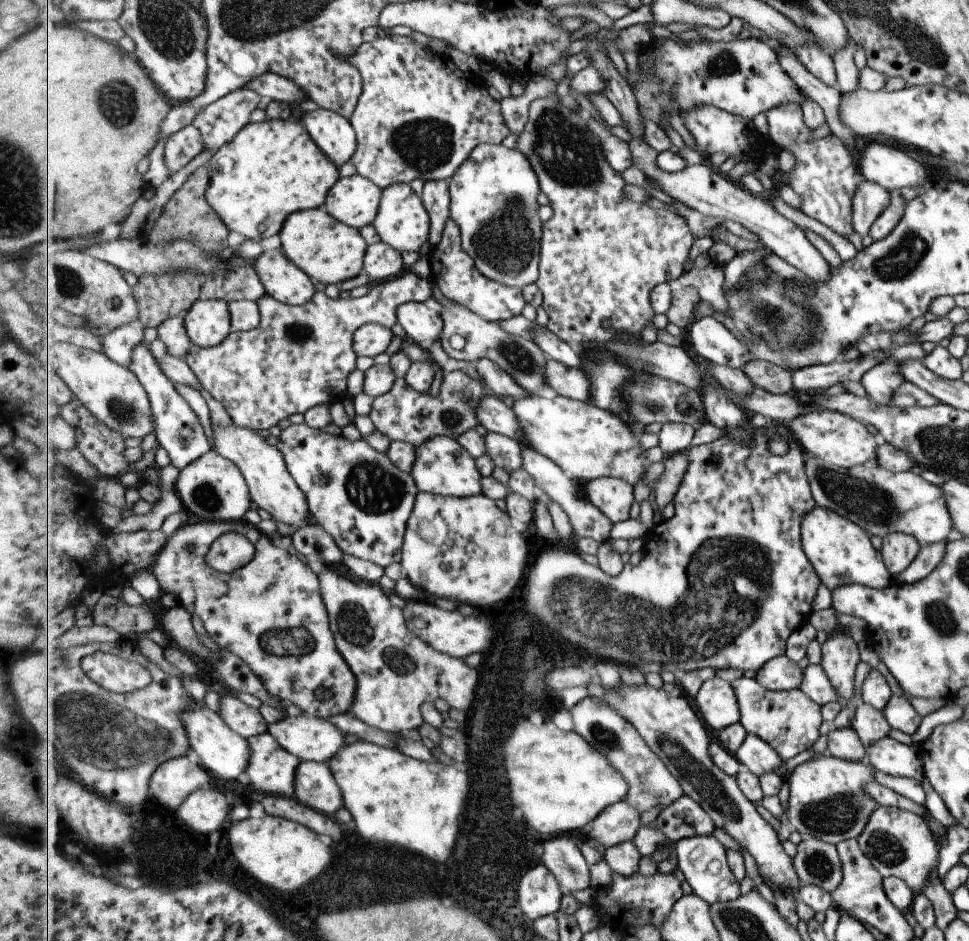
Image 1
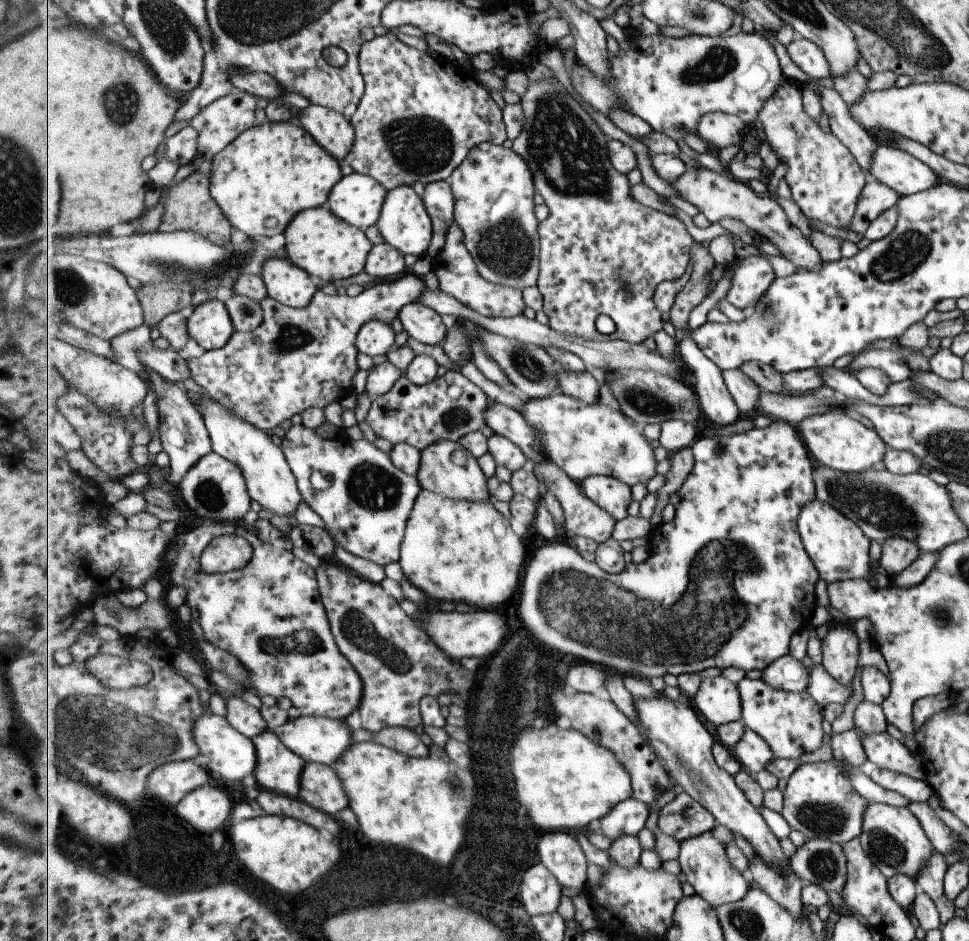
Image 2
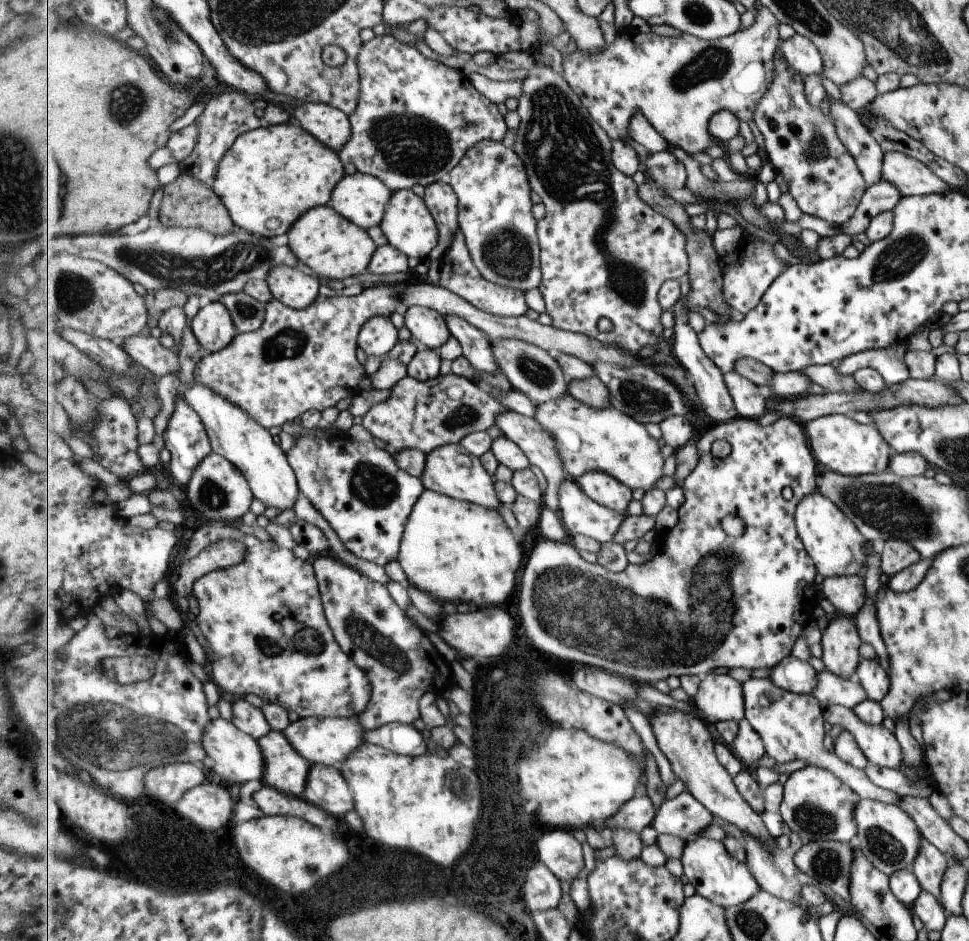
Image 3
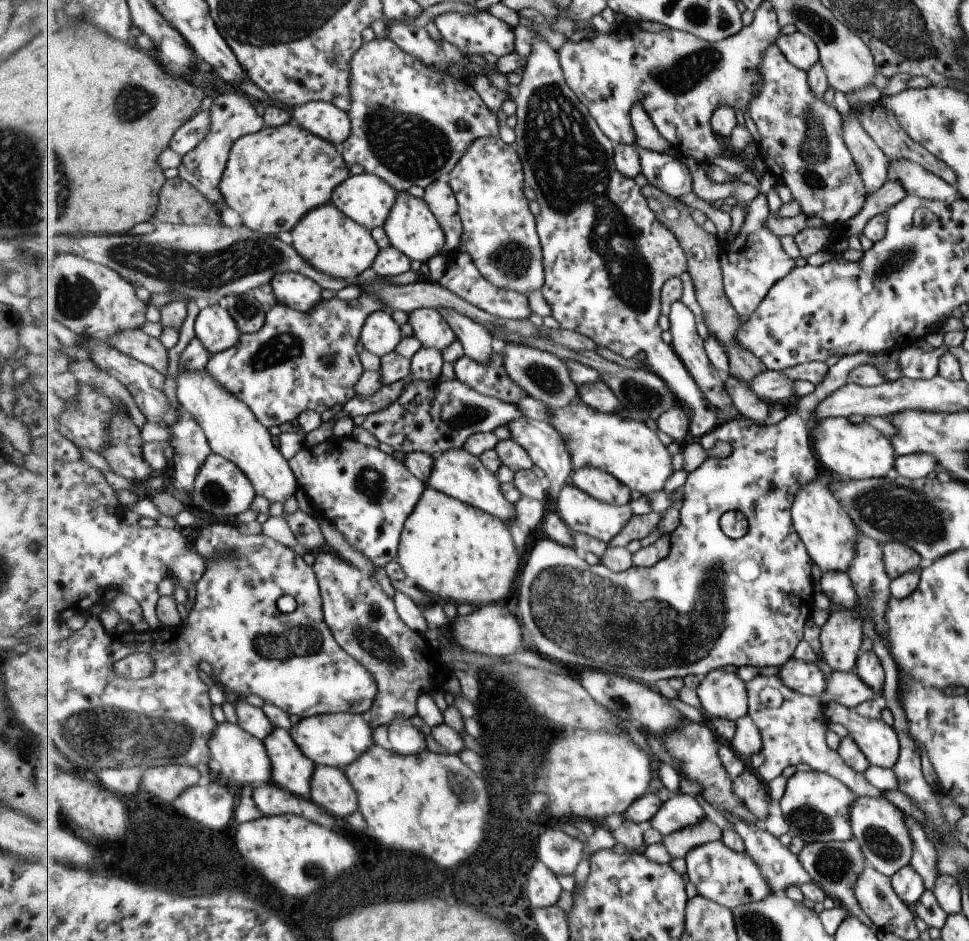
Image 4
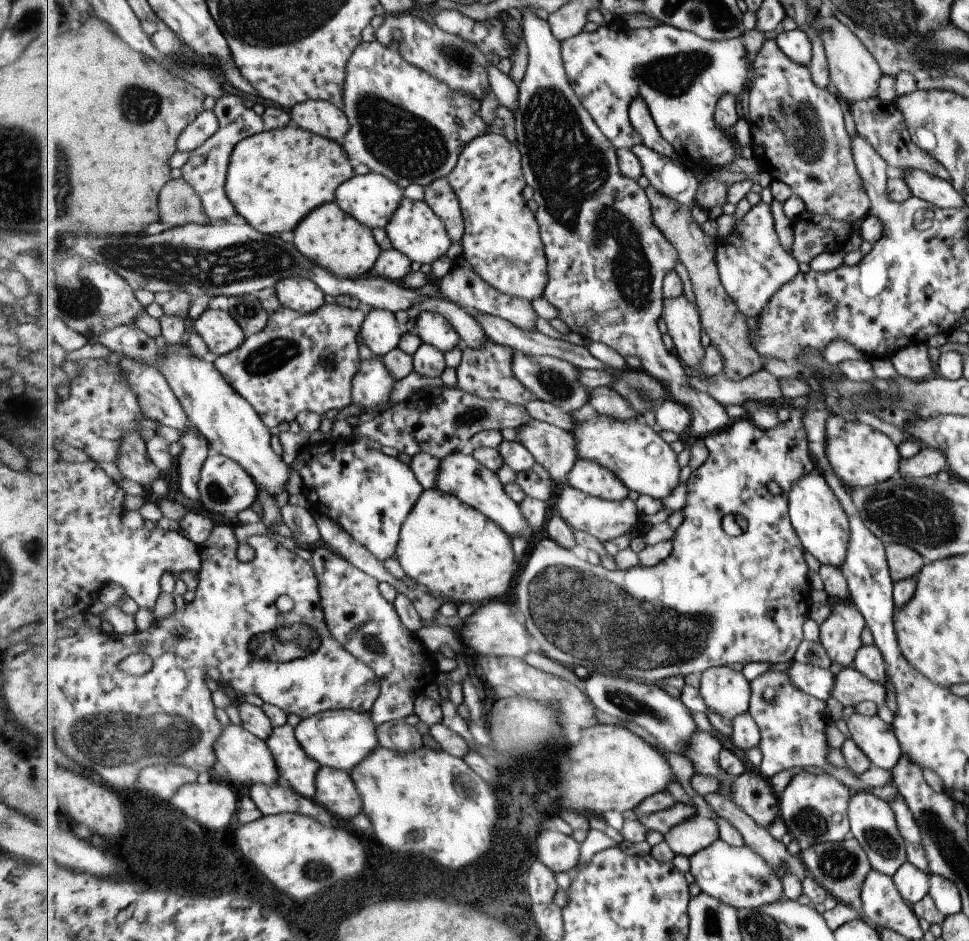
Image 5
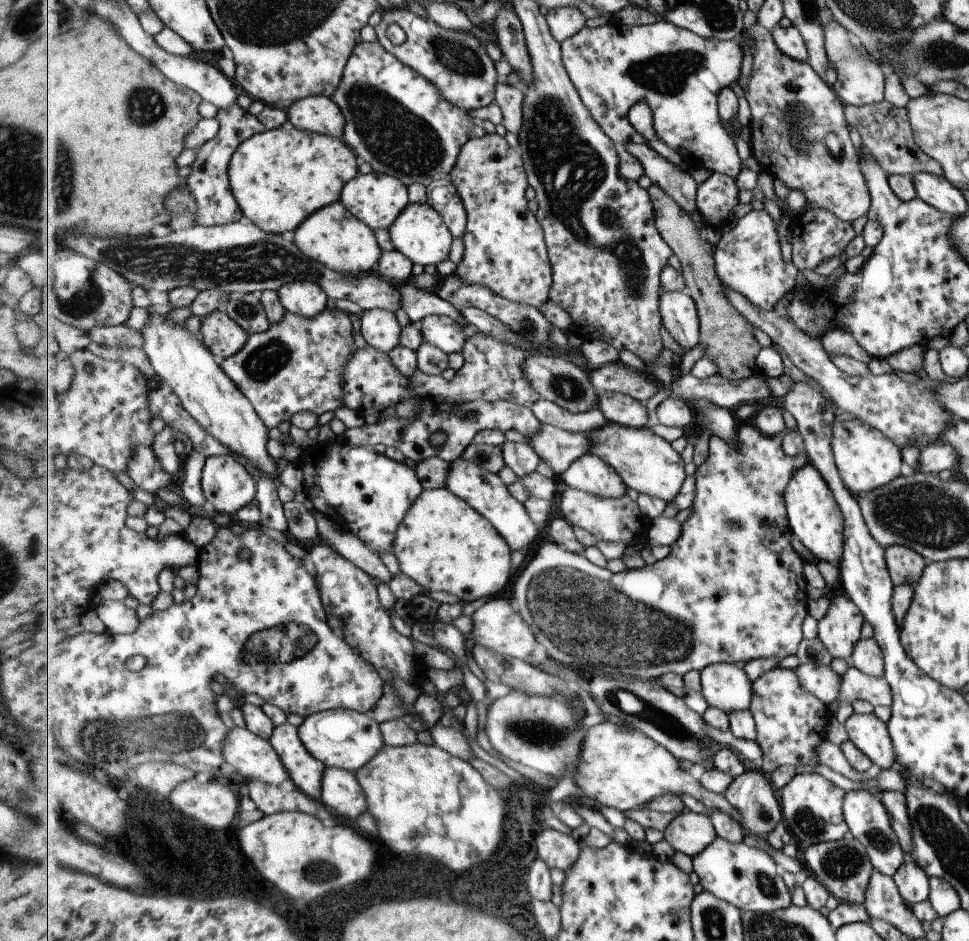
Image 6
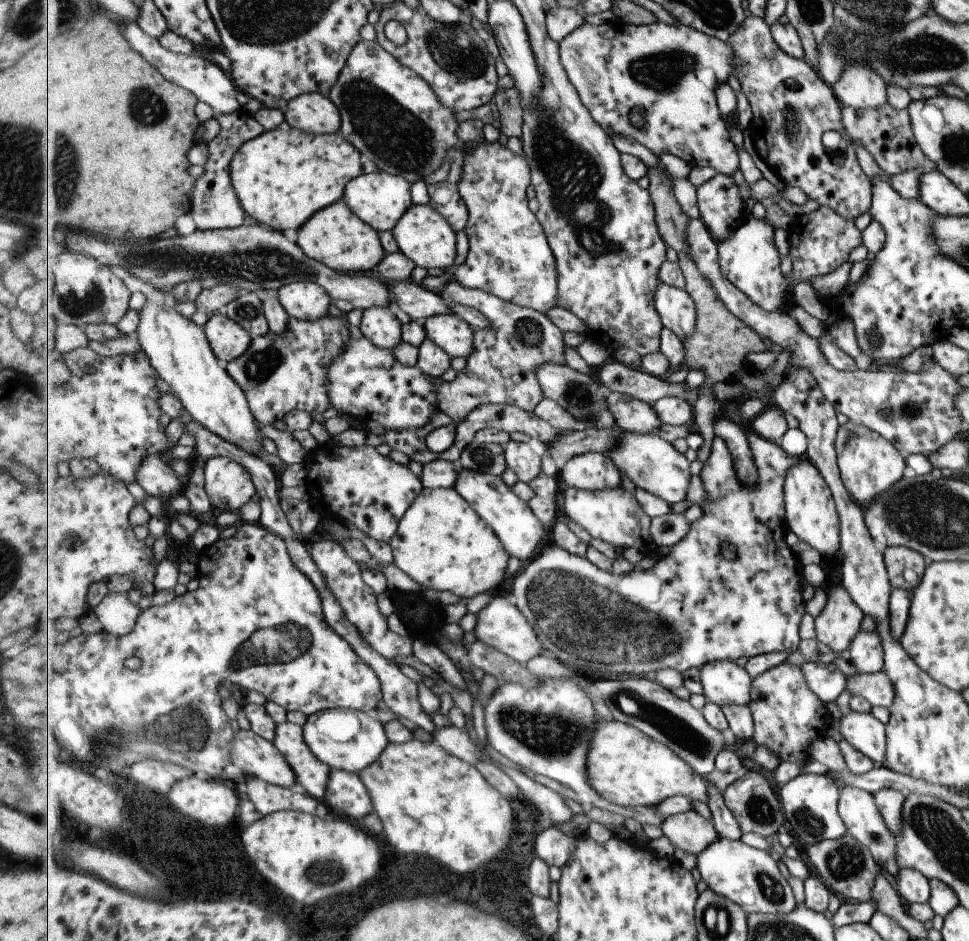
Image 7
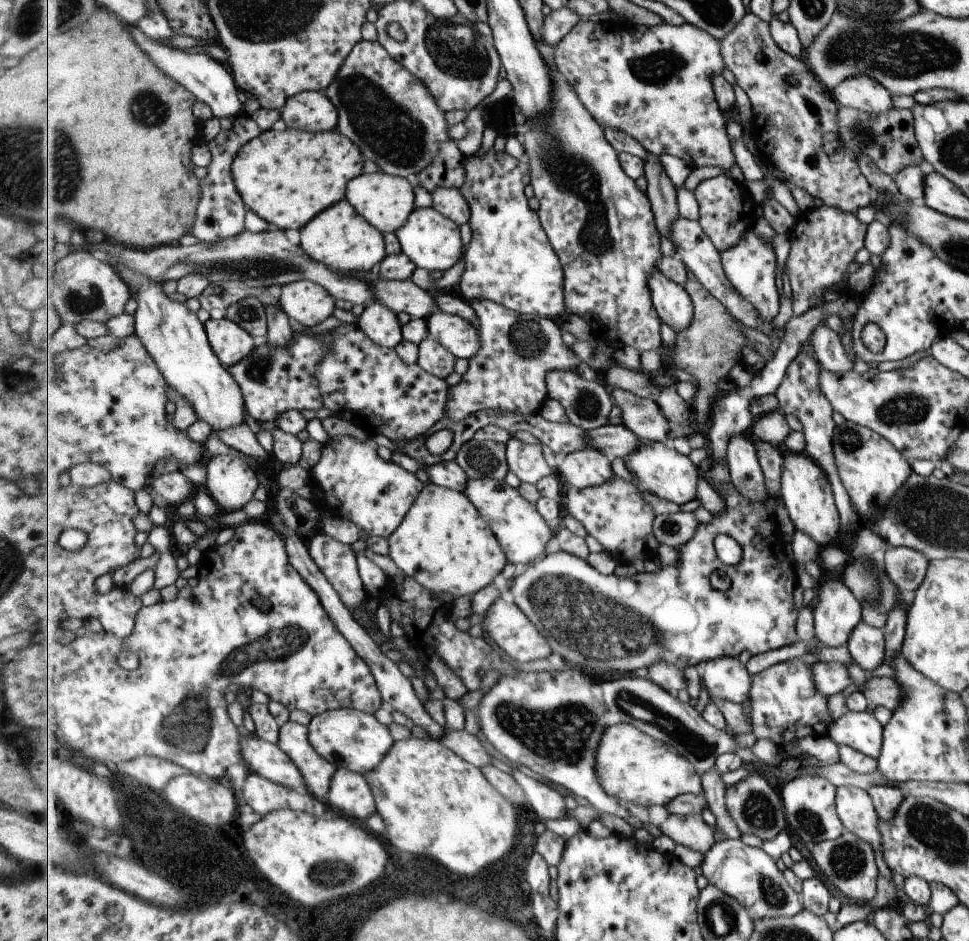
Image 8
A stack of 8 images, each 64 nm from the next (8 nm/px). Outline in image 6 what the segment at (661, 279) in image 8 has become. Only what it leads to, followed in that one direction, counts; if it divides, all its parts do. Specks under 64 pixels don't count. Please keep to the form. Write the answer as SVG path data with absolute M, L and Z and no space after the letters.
M663 290L660 311L663 326L682 348L683 354L700 343L700 315L696 300L693 300L688 291Z

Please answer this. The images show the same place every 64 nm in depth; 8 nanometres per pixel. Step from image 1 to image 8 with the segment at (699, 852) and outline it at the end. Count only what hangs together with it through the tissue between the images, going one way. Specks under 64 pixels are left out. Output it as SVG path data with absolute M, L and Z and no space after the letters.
M725 838L717 841L704 854L700 868L709 883L745 905L752 919L792 917L804 910L802 897L779 870L776 860L760 847L747 846L743 840Z

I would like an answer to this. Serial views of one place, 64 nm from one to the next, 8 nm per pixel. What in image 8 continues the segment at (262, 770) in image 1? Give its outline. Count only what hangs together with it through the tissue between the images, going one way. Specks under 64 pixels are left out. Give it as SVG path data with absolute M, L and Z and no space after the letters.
M288 720L280 726L278 744L304 774L306 791L326 801L337 768L312 747L308 739L308 726Z

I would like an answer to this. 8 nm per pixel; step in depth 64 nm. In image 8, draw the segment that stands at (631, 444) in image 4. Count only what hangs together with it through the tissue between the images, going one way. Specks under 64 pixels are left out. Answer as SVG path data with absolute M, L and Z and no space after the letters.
M641 441L641 444L637 445L636 449L622 460L639 484L663 500L680 505L691 502L697 496L697 479L700 476L697 474L696 464L689 458L689 455L677 452L667 442L643 443Z

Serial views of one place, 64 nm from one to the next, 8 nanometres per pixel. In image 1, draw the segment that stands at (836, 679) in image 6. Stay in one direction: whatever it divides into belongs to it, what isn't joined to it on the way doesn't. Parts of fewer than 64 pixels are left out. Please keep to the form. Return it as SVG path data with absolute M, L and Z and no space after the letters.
M786 655L765 664L755 676L763 688L771 691L797 690L803 684L803 678L804 670Z

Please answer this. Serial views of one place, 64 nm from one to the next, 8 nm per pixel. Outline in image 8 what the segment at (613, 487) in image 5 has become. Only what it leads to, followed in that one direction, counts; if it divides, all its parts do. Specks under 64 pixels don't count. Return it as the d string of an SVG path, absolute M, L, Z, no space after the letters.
M593 448L569 453L556 472L565 487L580 489L598 487L616 477L611 459L605 453Z

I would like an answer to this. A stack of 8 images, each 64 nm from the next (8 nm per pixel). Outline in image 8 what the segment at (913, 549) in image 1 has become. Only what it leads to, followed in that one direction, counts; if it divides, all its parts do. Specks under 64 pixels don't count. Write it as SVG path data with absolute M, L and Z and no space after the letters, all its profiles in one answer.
M887 547L883 555L884 574L899 590L915 590L924 580L929 561L909 547Z

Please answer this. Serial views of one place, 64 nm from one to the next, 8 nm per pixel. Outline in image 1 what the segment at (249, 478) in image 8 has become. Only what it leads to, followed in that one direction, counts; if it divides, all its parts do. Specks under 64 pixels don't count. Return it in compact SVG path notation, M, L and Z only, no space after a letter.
M215 449L180 472L176 490L184 507L202 521L244 521L245 514L251 510L252 494L244 473Z

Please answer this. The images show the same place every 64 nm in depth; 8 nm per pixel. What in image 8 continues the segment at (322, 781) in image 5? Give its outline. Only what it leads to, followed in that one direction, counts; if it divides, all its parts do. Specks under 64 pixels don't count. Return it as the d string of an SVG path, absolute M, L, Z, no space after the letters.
M336 769L327 803L344 816L365 820L377 812L376 796L367 778L349 769Z

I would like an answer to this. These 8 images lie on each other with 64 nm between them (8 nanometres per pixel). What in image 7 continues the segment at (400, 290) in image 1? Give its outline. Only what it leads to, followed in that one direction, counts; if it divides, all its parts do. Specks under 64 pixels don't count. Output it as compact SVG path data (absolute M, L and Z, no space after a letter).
M345 314L338 317L327 315L323 319L314 321L291 317L287 328L280 335L269 331L264 337L252 339L251 348L245 351L240 358L232 360L225 366L228 373L244 389L256 419L264 425L271 425L275 424L277 420L284 420L287 415L296 410L323 414L325 410L333 407L329 396L329 371L333 361L352 341L349 322L347 322Z

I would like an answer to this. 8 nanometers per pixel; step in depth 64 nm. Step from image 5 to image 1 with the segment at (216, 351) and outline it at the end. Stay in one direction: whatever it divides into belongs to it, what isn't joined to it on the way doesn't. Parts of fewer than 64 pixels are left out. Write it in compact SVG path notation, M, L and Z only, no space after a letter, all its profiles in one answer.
M200 299L184 318L189 339L200 348L219 346L232 334L228 302Z

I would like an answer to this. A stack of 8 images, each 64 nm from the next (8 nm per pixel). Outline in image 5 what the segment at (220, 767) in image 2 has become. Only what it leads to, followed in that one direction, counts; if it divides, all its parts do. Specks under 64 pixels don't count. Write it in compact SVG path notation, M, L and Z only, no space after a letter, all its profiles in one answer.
M229 723L224 726L223 735L217 742L216 755L227 770L226 779L230 784L252 787L257 783L274 785L281 782L279 766L267 741L248 732L241 725Z

